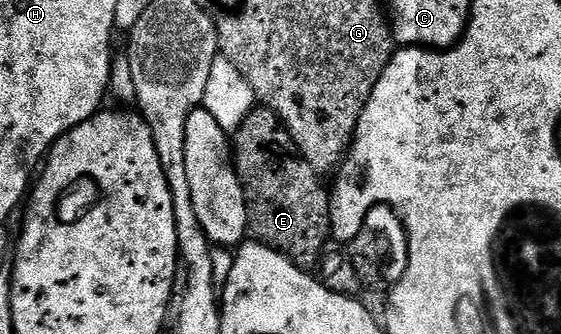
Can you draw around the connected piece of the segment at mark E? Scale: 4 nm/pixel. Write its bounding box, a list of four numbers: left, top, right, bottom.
[231,106,333,268]

